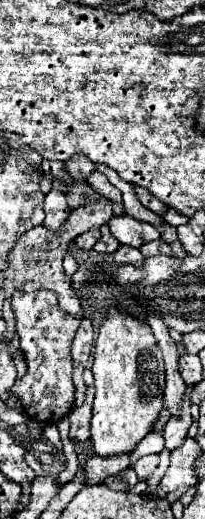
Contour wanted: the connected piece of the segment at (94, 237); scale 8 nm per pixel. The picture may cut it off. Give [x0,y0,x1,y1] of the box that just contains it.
[74,228,100,250]

